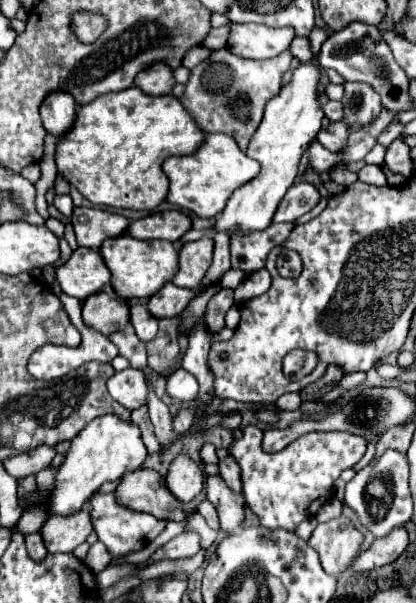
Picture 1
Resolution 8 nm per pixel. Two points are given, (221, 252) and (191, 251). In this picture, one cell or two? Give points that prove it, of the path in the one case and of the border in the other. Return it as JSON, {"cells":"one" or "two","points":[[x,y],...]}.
{"cells":"two","points":[[200,289],[200,286],[204,281],[205,275],[208,273],[209,267],[212,265],[214,253],[212,237]]}

